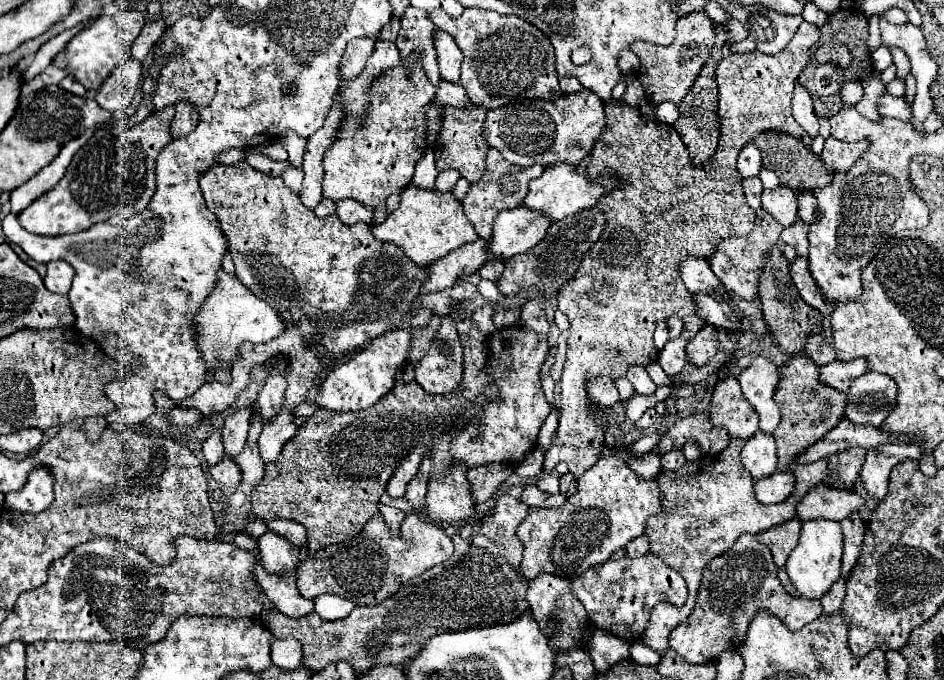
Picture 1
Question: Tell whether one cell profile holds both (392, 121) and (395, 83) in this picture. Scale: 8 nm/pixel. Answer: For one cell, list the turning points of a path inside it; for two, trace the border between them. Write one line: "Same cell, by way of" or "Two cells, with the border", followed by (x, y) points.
Same cell, by way of (397, 102)

